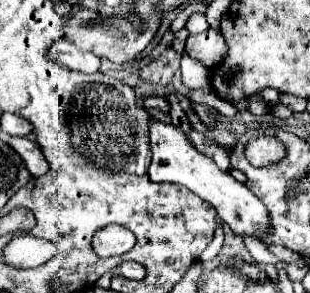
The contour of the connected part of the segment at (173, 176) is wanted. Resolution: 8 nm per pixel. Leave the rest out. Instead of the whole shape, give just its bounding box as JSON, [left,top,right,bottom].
[149,119,269,239]

